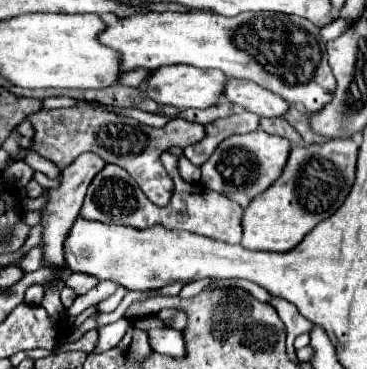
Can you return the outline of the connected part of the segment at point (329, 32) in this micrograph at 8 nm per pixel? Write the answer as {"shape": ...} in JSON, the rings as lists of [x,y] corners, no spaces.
{"shape":[[[338,18],[338,22],[334,24],[328,24],[328,26],[324,26],[322,30],[320,30],[320,34],[322,34],[322,38],[328,42],[328,40],[332,40],[332,38],[338,38],[344,30],[348,28],[348,22],[346,20],[342,20],[342,18]]]}

